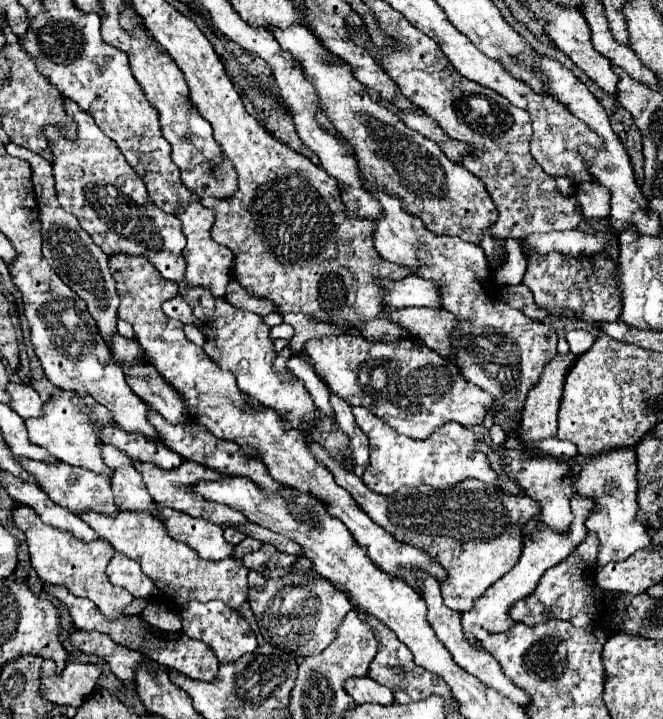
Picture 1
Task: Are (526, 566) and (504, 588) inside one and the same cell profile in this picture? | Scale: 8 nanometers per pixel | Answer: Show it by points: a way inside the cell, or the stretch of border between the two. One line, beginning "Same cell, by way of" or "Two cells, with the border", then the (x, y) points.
Same cell, by way of (516, 579)

